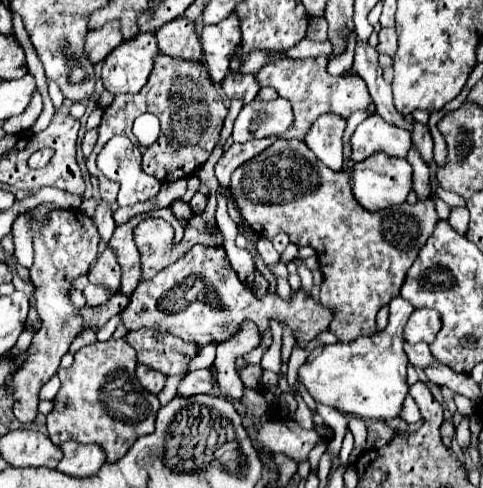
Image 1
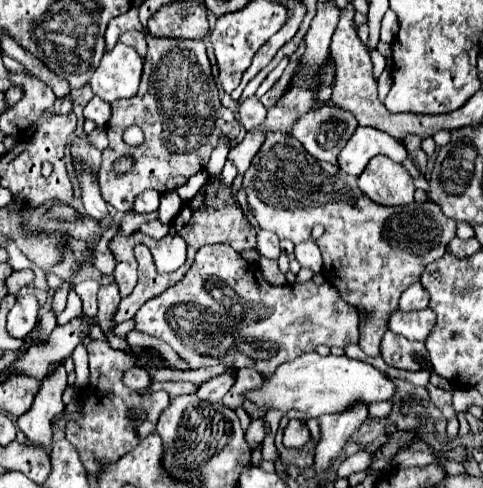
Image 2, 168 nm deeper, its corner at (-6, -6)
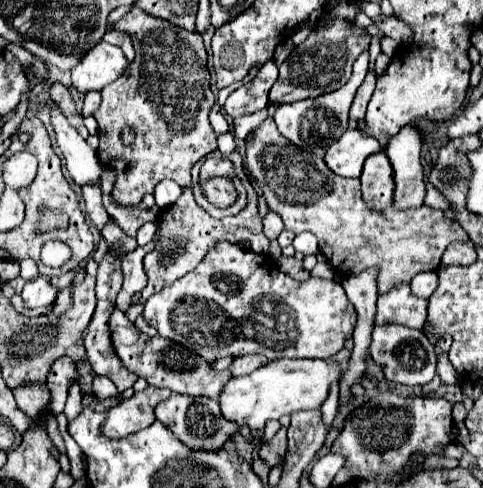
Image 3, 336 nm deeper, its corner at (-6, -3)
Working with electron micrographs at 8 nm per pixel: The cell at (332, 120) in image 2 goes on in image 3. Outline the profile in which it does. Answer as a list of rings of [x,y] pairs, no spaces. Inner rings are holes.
[[[366,49],[354,63],[354,73],[350,77],[350,81],[334,91],[334,93],[328,93],[328,95],[320,95],[316,99],[304,99],[304,101],[298,101],[298,103],[288,103],[288,105],[280,105],[278,111],[274,113],[274,121],[278,125],[278,131],[288,139],[292,141],[294,145],[300,145],[302,149],[310,151],[310,153],[316,153],[316,155],[324,155],[326,147],[340,139],[340,135],[348,129],[348,111],[352,107],[352,101],[354,101],[354,95],[356,95],[356,89],[362,85],[366,73],[368,73],[368,63],[370,63],[370,51]],[[314,109],[314,121],[308,123],[308,113]]]

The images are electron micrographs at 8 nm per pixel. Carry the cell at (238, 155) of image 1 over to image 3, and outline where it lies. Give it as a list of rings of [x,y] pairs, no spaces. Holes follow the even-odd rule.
[[[258,111],[258,113],[254,113],[254,115],[244,115],[244,117],[236,117],[234,119],[234,135],[236,137],[240,137],[240,139],[244,139],[256,125],[260,125],[262,121],[266,119],[266,111]]]

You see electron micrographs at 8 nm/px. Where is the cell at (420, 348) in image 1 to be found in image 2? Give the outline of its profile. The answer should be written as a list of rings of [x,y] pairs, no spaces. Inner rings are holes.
[[[386,332],[380,342],[380,356],[388,366],[400,370],[418,370],[418,356],[424,356],[426,348],[420,342],[410,342],[404,336],[396,336],[394,332]]]

